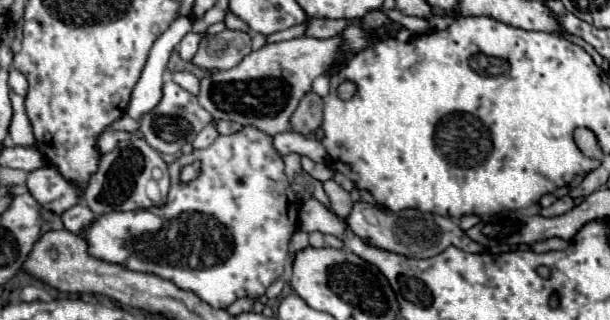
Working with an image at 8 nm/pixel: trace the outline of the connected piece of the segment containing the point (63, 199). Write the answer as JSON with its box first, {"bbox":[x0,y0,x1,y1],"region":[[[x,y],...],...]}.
{"bbox":[27,166,81,214],"region":[[[53,166],[33,170],[27,176],[27,188],[45,210],[51,210],[55,214],[63,214],[81,198],[79,190],[71,186],[71,182],[67,182]]]}

